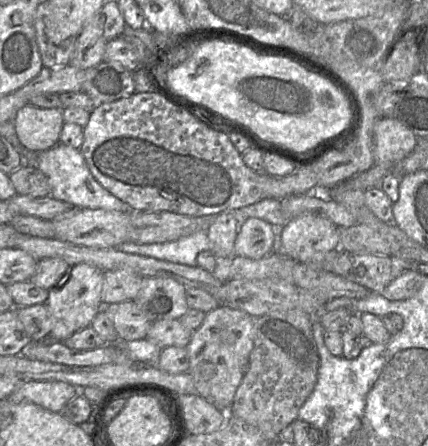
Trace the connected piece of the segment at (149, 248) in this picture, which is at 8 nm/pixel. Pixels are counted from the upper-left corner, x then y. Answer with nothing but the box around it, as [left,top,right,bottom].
[117,229,210,267]

